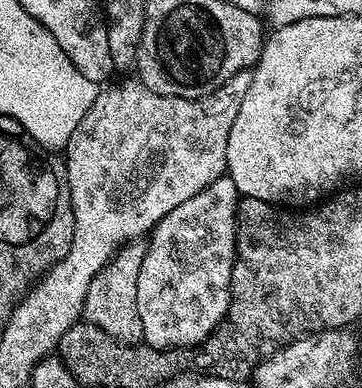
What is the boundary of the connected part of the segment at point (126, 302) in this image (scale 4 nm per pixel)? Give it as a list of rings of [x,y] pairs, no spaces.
[[[141,242],[126,244],[114,254],[113,259],[92,277],[92,285],[88,285],[86,300],[82,306],[85,322],[104,329],[118,343],[138,345],[143,342],[140,317],[136,313],[136,285],[140,277],[140,265],[146,252]]]

